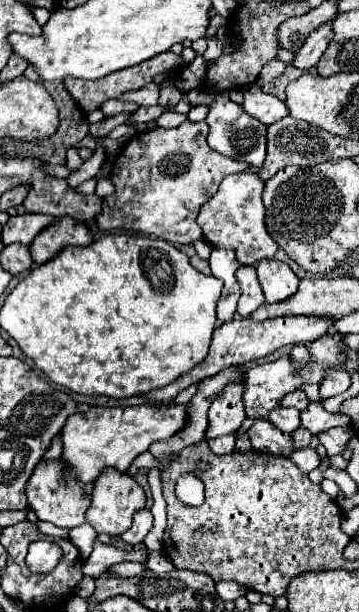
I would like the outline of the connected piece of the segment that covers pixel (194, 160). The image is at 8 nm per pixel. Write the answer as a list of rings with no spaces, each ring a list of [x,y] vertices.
[[[184,121],[176,129],[158,127],[132,137],[112,167],[110,179],[116,193],[102,199],[102,213],[96,219],[100,229],[104,233],[116,229],[138,231],[180,245],[202,237],[202,229],[196,223],[202,205],[218,191],[226,175],[250,167],[244,161],[214,153],[206,143],[206,135],[206,121]]]

